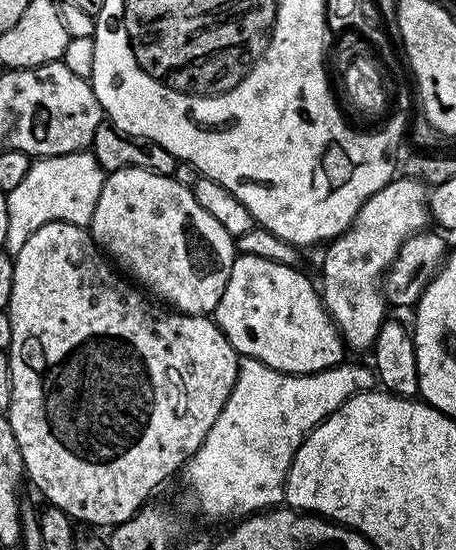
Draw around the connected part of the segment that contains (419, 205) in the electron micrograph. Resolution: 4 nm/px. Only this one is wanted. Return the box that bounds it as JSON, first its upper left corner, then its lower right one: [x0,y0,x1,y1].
[321,176,428,351]

